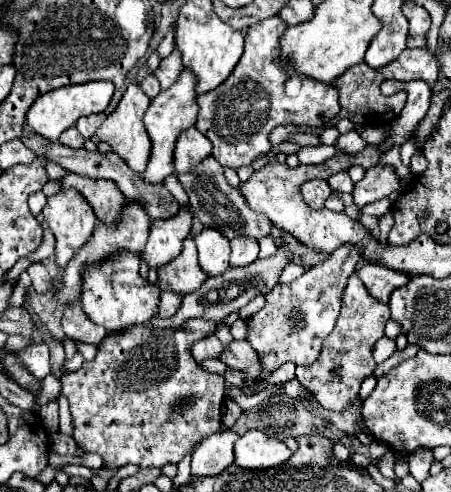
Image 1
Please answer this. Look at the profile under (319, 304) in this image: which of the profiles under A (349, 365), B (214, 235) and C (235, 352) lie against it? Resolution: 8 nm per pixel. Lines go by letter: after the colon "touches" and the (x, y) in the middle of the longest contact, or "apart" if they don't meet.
A: touches (333, 325)
B: apart
C: touches (257, 355)

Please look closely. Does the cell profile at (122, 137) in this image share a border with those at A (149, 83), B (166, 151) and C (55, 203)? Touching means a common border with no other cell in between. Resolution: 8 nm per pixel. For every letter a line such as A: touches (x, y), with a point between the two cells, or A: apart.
A: touches (144, 92)
B: touches (148, 136)
C: apart

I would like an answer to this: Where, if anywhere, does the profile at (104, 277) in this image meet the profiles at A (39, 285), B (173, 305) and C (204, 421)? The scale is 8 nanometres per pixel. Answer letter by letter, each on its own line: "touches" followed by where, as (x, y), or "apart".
A: apart
B: touches (159, 303)
C: touches (128, 327)

